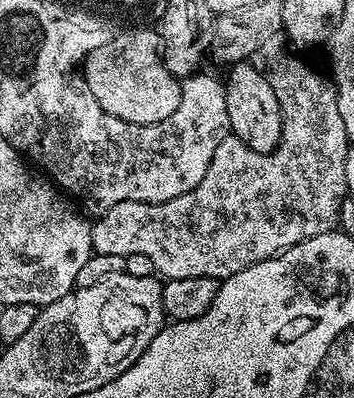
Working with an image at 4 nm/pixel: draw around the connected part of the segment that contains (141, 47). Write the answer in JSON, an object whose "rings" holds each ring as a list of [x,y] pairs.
{"rings":[[[154,29],[111,34],[104,45],[86,55],[84,78],[88,89],[92,89],[92,97],[100,101],[100,109],[120,117],[120,121],[152,125],[172,117],[180,106],[182,84],[167,69],[160,54],[160,36]]]}

